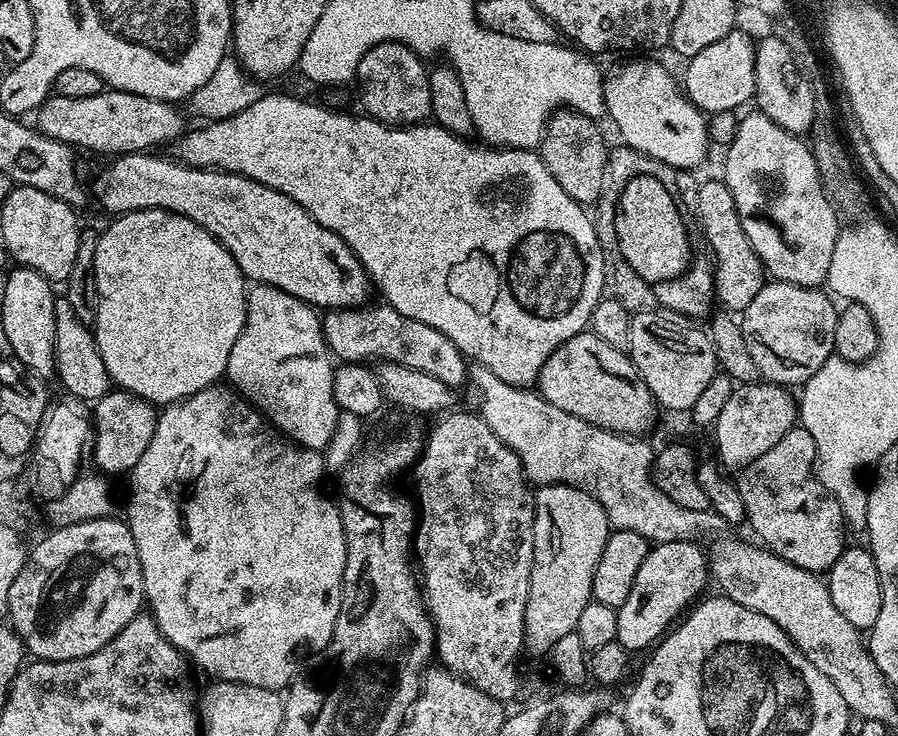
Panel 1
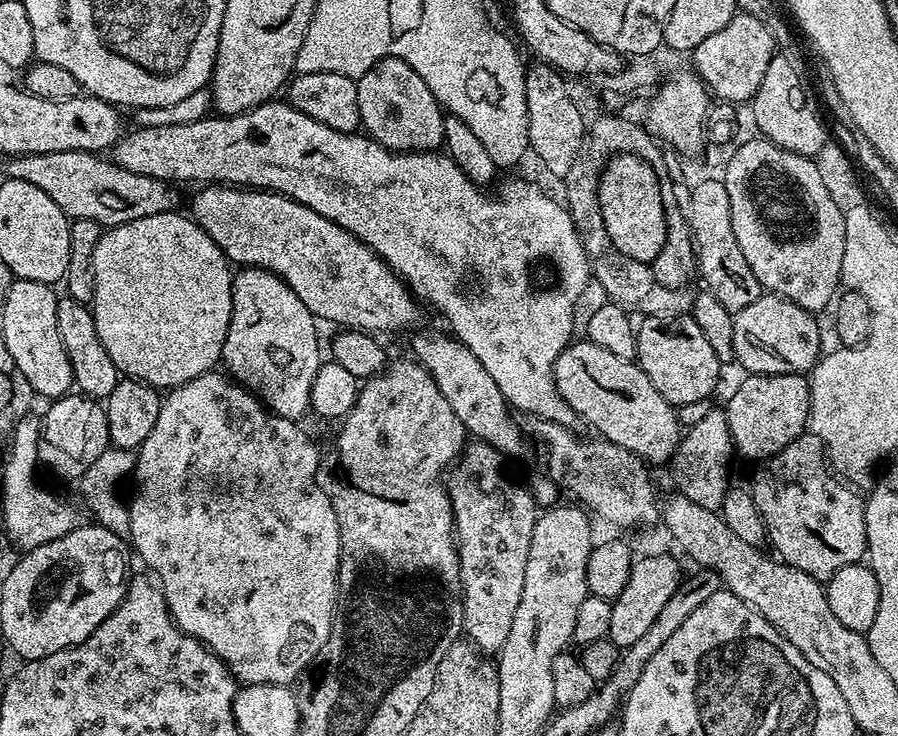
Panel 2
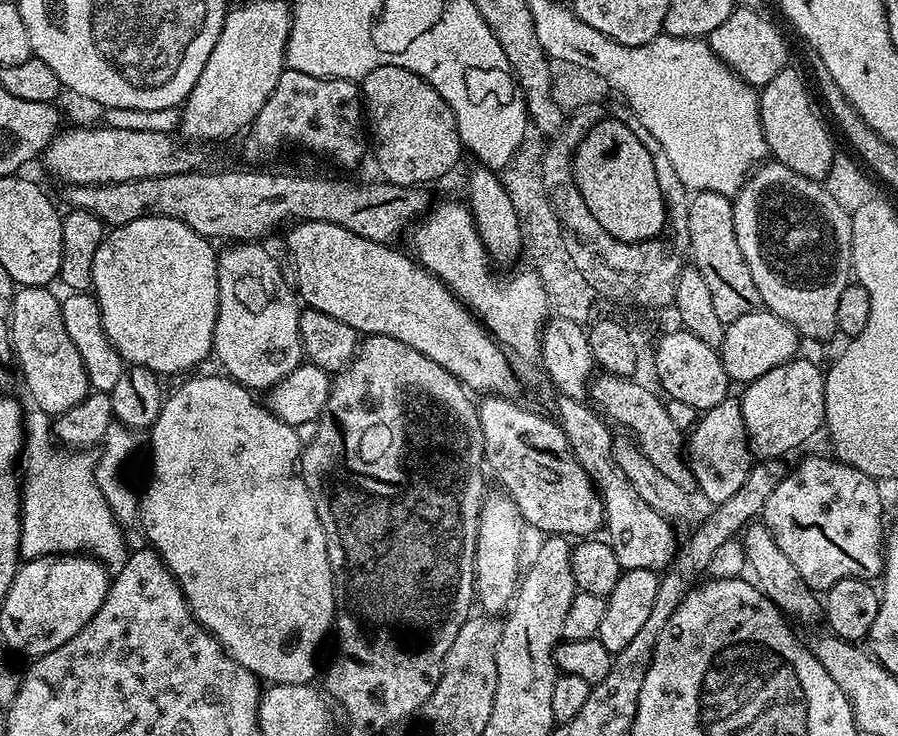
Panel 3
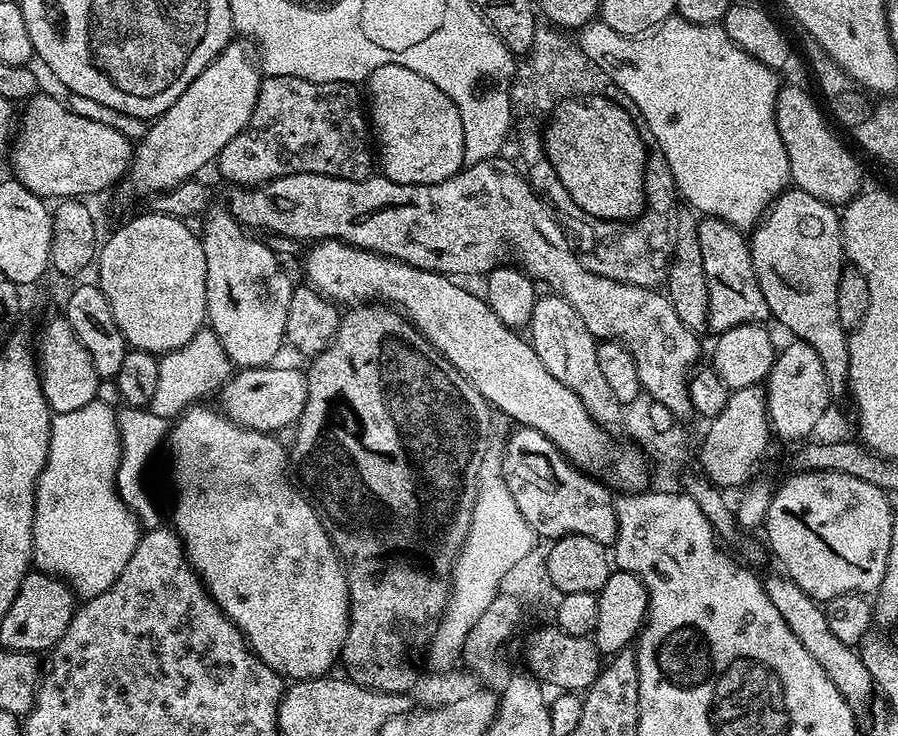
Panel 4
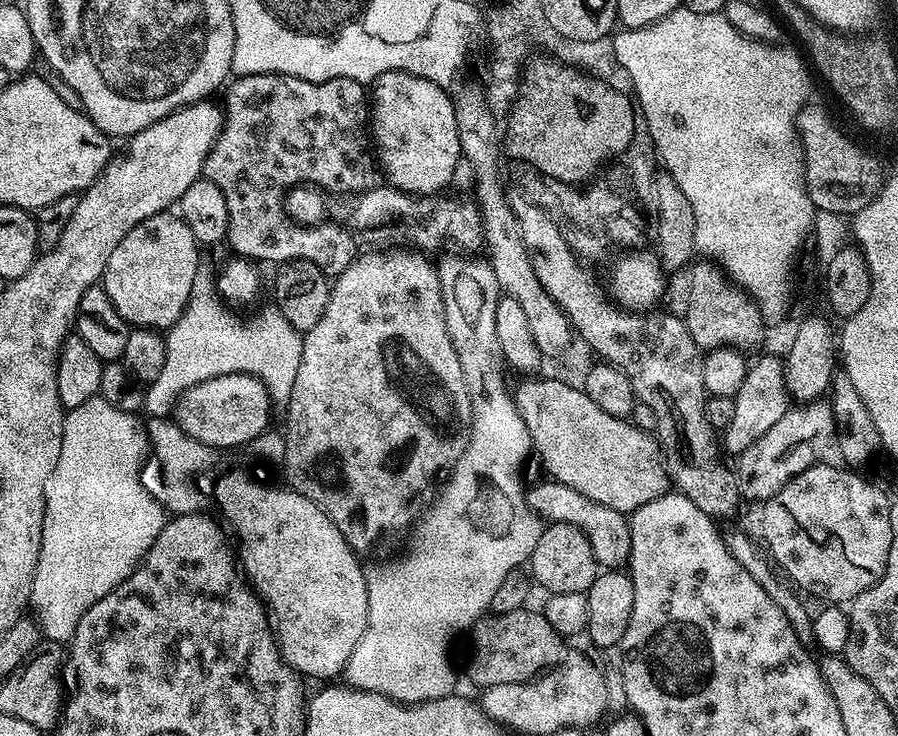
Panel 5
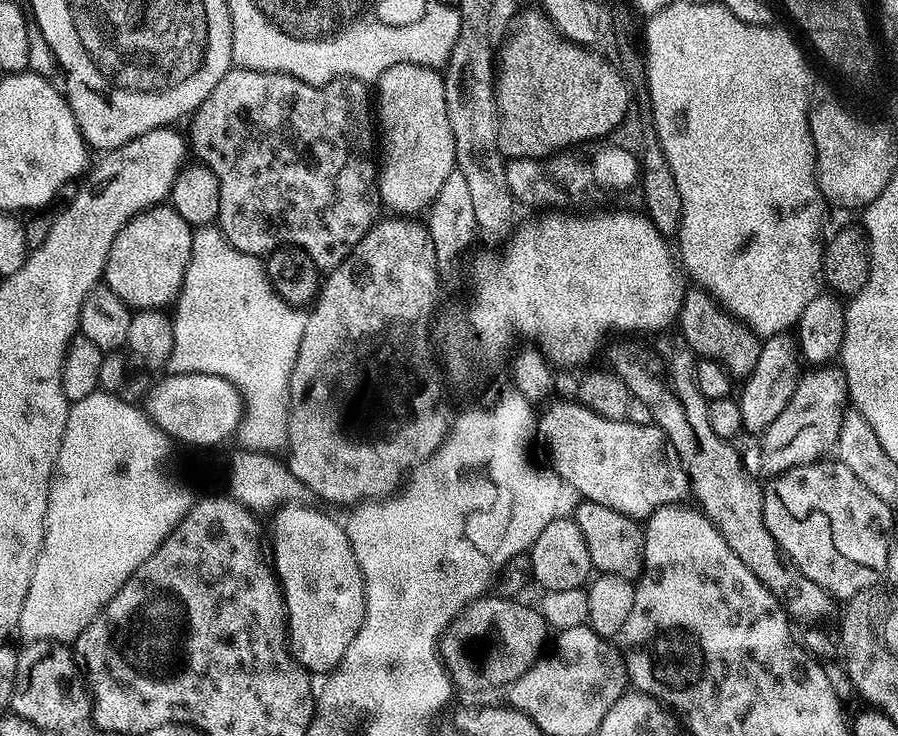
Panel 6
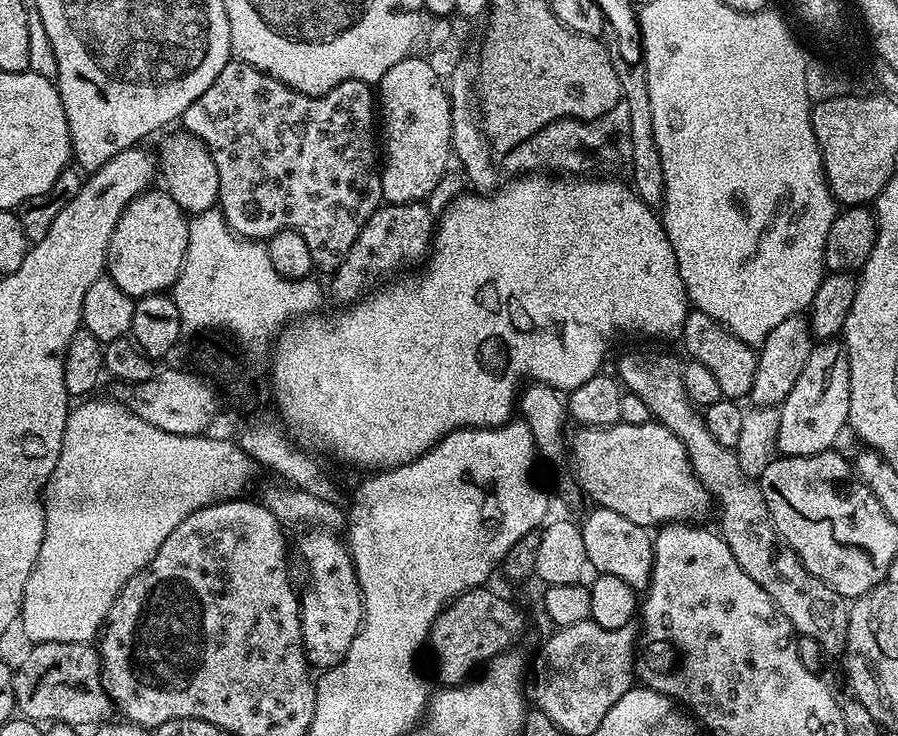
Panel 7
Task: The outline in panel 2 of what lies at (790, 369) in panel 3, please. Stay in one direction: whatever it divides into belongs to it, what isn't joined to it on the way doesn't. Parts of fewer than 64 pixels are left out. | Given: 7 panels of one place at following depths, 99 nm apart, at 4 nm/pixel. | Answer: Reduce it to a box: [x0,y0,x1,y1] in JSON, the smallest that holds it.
[726,374,810,462]

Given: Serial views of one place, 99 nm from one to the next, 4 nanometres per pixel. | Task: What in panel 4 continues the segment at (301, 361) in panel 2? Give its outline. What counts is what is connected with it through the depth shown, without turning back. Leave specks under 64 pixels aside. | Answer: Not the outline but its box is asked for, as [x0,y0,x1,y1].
[199,207,294,369]

